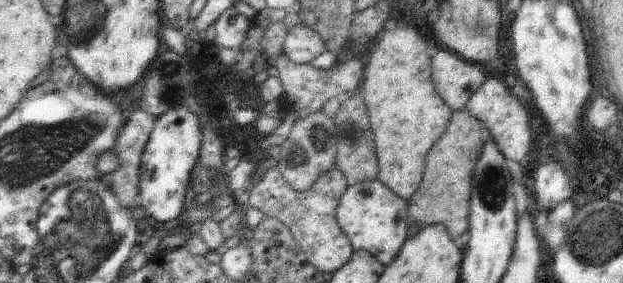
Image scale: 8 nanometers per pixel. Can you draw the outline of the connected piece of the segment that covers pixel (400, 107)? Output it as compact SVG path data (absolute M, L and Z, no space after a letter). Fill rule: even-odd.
M395 26L390 31L383 28L375 43L375 50L369 55L362 86L358 91L364 96L371 130L374 132L377 179L399 198L409 202L422 181L426 156L435 142L445 134L453 112L439 98L439 94L435 94L435 86L429 84L432 53L427 40L417 28Z

